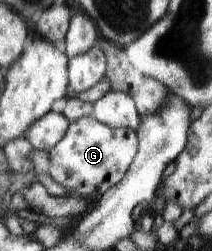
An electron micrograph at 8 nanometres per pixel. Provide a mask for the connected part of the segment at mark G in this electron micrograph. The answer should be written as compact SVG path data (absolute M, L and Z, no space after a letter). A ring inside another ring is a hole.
M83 117L70 122L66 136L48 152L51 158L48 174L57 184L72 189L76 196L99 198L99 194L109 192L126 176L137 156L138 135L130 128L115 129L93 117Z

